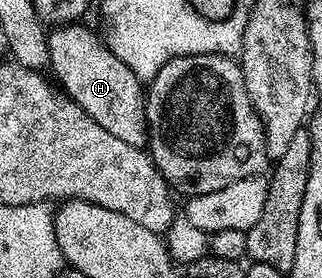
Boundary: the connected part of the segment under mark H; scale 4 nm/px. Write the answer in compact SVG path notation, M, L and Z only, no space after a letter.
M84 22L53 27L48 34L48 49L51 75L70 99L78 102L102 130L110 130L118 142L144 148L148 143L148 119L144 109L146 88L141 77L130 70L128 61L115 56L107 43L101 37L99 40Z

